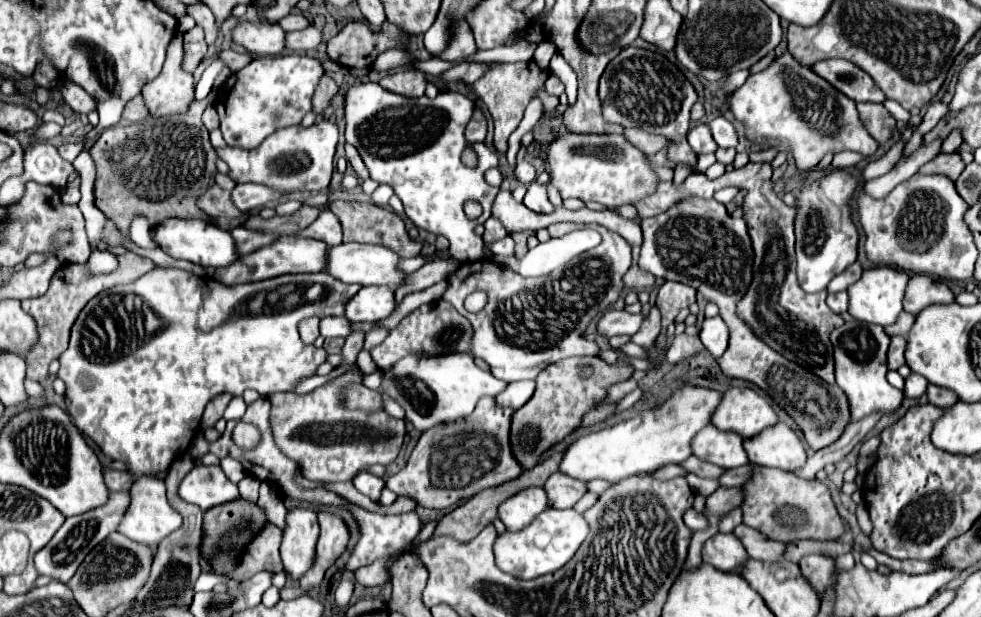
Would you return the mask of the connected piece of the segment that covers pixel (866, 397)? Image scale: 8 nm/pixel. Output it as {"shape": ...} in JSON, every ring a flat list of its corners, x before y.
{"shape":[[850,320,844,322,840,328,832,330,830,342,834,346,834,364,836,364,836,384,848,394,852,422,880,410,882,414,894,412,900,404,904,394,888,384,886,380,886,350,890,338,886,336,882,326]]}

